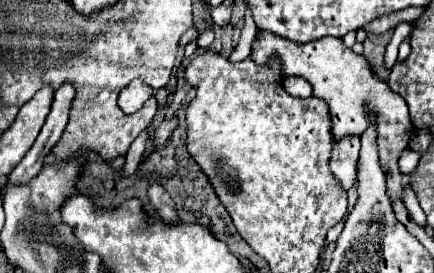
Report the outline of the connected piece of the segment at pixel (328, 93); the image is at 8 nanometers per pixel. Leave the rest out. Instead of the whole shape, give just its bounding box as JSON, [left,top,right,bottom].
[250,30,414,198]

